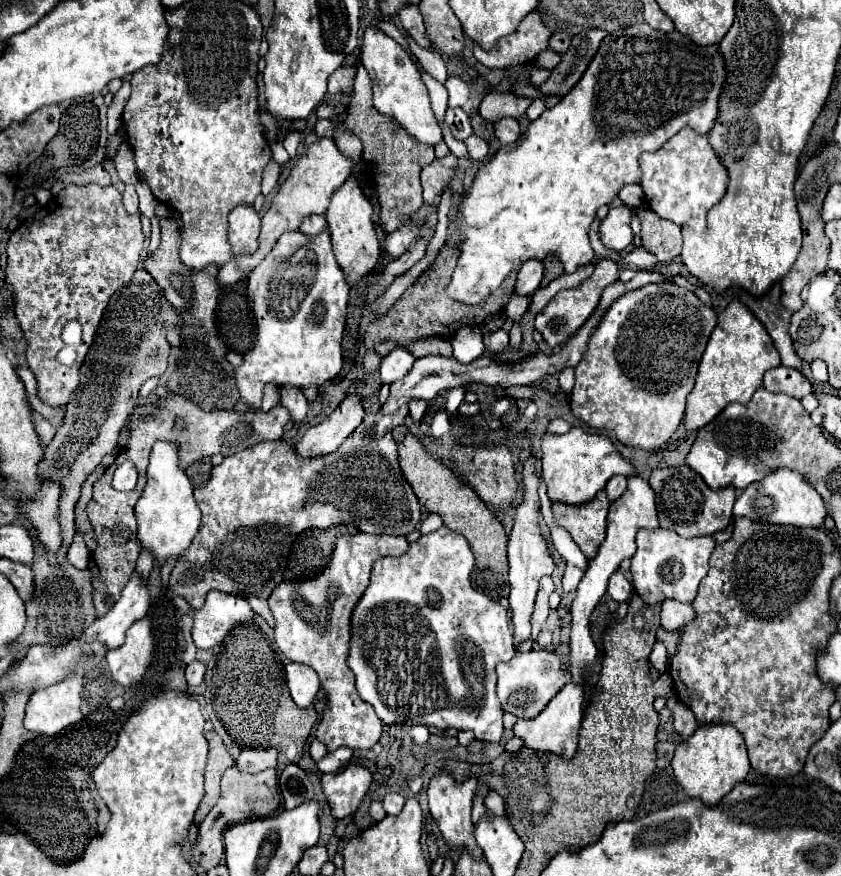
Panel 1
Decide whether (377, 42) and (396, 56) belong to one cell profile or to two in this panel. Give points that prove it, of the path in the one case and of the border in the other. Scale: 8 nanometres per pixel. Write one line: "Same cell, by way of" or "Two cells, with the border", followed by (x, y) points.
Same cell, by way of (387, 47)

